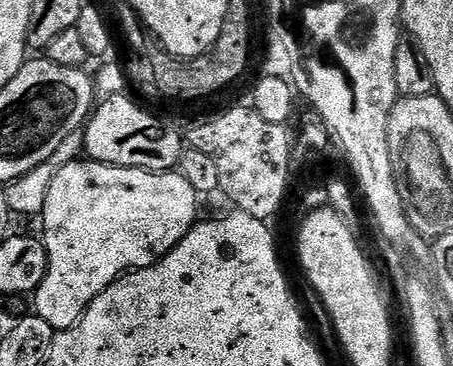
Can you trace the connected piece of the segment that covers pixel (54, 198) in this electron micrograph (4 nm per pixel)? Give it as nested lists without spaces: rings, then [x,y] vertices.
[[[82,160],[71,161],[68,165],[61,166],[59,170],[57,168],[54,170],[49,195],[45,199],[45,207],[41,214],[41,222],[43,221],[41,240],[47,247],[47,274],[33,294],[33,300],[35,300],[33,313],[34,316],[45,319],[45,323],[49,323],[49,327],[53,327],[57,331],[71,329],[75,326],[83,318],[83,312],[91,306],[93,299],[97,299],[97,295],[101,295],[101,291],[108,289],[124,273],[136,269],[147,269],[150,265],[155,265],[158,261],[163,260],[165,254],[173,251],[181,243],[181,239],[185,239],[185,235],[195,226],[197,218],[200,216],[200,214],[198,215],[200,194],[196,193],[194,187],[189,183],[189,179],[185,179],[182,172],[150,173],[144,169],[126,169],[120,165],[102,165],[99,161]]]

